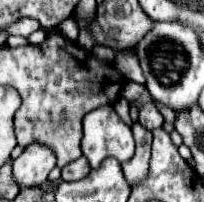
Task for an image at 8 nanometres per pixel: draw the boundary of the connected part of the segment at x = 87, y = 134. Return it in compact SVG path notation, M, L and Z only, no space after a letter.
M112 105L86 113L82 125L82 155L88 159L92 169L98 169L108 157L114 157L120 163L126 163L134 157L132 127L116 115Z

